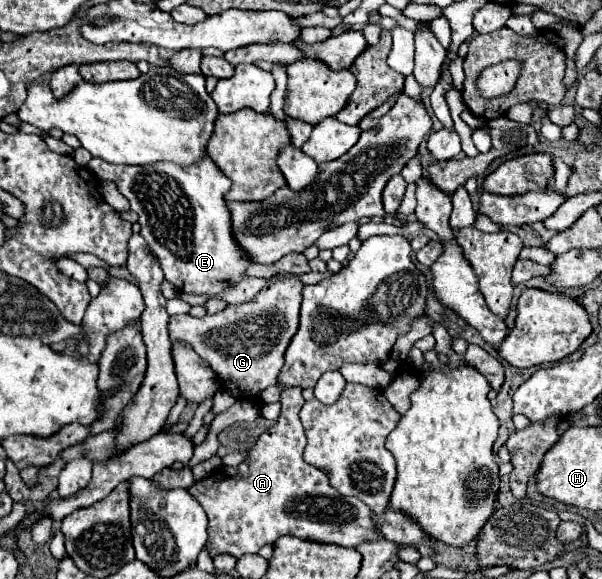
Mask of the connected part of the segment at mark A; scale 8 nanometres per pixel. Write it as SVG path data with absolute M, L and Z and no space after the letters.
M288 388L286 392L282 392L280 404L282 404L282 410L280 410L276 426L272 426L258 438L258 442L252 446L244 462L240 462L234 468L220 468L218 472L206 476L204 480L188 488L188 492L192 492L196 500L200 500L208 516L206 546L208 546L210 556L214 558L216 554L230 554L234 558L240 558L248 552L258 552L266 544L274 544L274 540L286 534L302 538L302 540L320 542L320 544L338 544L338 546L350 546L350 548L366 540L380 540L378 528L374 526L370 518L372 510L364 502L352 496L340 496L330 486L328 476L322 470L304 462L302 452L306 448L306 434L298 418L298 412L304 404L302 388Z

